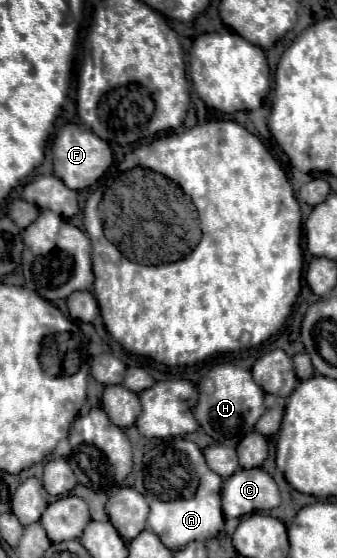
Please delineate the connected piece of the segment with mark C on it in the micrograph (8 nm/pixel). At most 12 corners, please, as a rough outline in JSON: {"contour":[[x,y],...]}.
{"contour":[[263,469],[225,479],[225,517],[269,511],[281,503]]}

